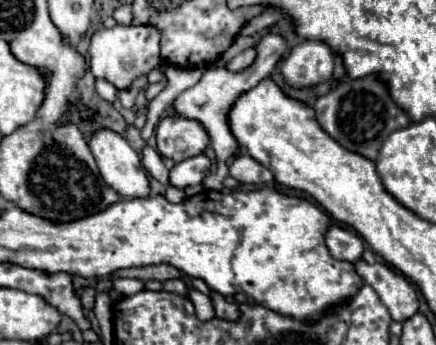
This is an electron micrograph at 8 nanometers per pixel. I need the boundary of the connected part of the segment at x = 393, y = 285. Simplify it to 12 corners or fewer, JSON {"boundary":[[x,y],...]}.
{"boundary":[[355,263],[377,291],[393,321],[419,309],[417,293],[399,271],[381,263]]}

